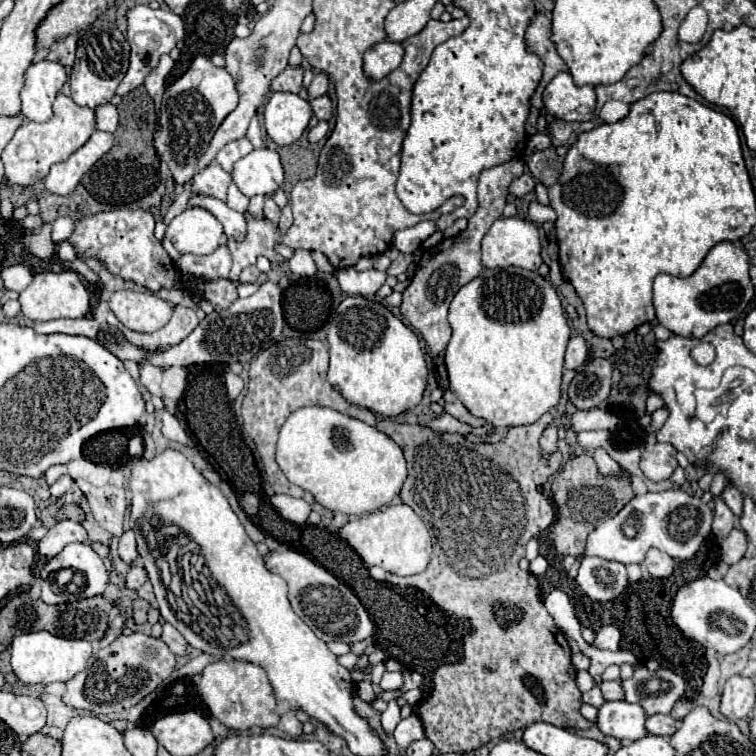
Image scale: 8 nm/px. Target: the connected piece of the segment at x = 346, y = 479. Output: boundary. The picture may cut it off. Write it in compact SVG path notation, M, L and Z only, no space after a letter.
M304 407L288 417L280 431L276 459L294 485L310 491L322 507L334 513L372 513L390 503L406 481L402 449L388 435L326 407Z

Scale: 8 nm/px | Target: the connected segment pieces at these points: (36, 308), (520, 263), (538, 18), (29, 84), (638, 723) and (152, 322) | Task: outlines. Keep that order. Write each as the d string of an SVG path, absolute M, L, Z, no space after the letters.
M44 271L34 277L34 281L20 293L20 305L22 305L22 315L30 321L50 321L50 319L80 319L90 311L88 305L88 291L84 283L80 281L76 271Z
M502 217L498 221L494 221L494 225L488 229L488 233L484 235L482 243L482 265L492 269L492 267L522 267L522 269L530 269L536 271L542 263L542 247L540 247L540 235L534 223L520 219L520 217Z
M538 11L534 15L534 19L530 21L530 25L526 29L526 49L530 53L538 55L542 59L542 63L544 63L544 75L542 75L542 79L540 79L540 83L538 83L532 99L530 99L532 107L542 109L544 107L544 103L542 103L542 91L544 91L546 83L550 83L550 79L558 71L568 71L566 63L562 59L558 61L558 53L554 49L554 43L550 41L550 19L542 11Z
M40 61L26 69L22 87L22 113L28 121L48 121L52 117L52 101L66 83L66 71L60 63Z
M610 701L598 707L596 725L606 737L614 737L620 741L636 741L646 733L644 729L646 713L642 707L626 703L626 701Z
M122 289L110 297L112 313L132 331L152 333L170 321L172 305L150 291Z

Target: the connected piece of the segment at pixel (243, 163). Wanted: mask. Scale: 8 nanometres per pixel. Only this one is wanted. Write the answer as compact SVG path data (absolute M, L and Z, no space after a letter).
M268 147L254 149L234 163L232 179L246 197L272 195L284 181L280 155Z

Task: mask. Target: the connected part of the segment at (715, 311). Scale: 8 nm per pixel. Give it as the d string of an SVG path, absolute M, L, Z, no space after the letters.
M724 241L710 249L706 259L690 277L682 279L668 273L658 275L654 279L654 309L658 323L674 335L702 339L714 327L742 317L754 297L748 269L750 261L744 249L736 249L732 243Z

